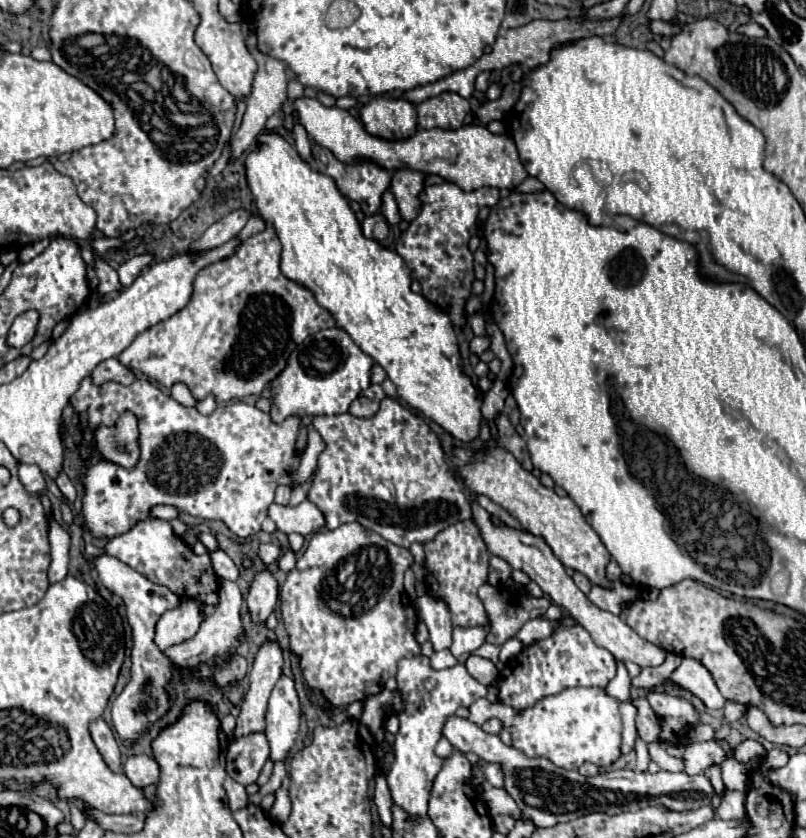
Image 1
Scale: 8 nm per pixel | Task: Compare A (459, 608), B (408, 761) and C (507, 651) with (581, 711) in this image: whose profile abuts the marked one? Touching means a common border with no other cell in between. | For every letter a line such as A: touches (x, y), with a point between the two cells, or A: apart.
A: apart
B: touches (476, 699)
C: apart

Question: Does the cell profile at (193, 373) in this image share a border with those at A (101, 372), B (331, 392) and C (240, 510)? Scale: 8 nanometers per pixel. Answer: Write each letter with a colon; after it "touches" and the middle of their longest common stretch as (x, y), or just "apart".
A: touches (124, 365)
B: touches (295, 349)
C: touches (232, 400)

